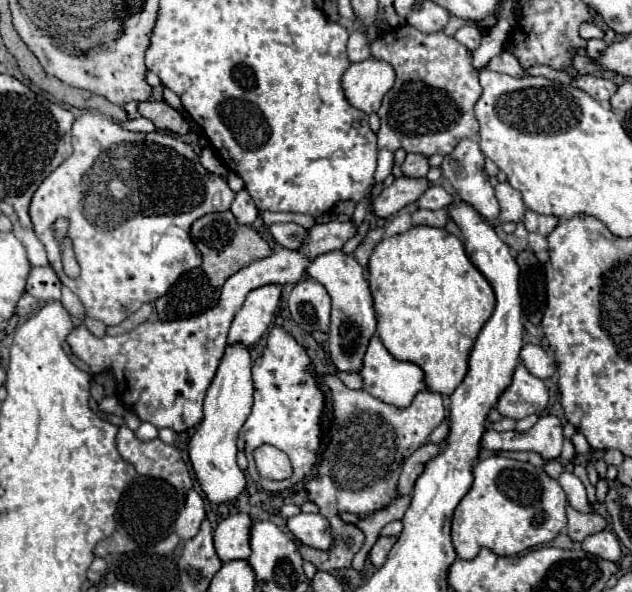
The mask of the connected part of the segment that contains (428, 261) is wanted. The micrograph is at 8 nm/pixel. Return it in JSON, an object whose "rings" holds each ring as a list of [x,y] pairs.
{"rings":[[[411,227],[401,235],[381,239],[369,259],[369,287],[377,313],[377,335],[399,361],[413,361],[425,371],[429,391],[451,395],[467,373],[467,357],[479,329],[495,309],[493,287],[471,263],[463,241],[441,227]]]}

